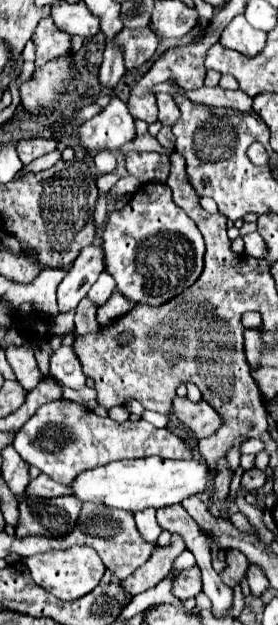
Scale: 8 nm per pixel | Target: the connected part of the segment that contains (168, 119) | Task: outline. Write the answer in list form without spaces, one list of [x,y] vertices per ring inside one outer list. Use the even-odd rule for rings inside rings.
[[[158,92],[158,94],[156,94],[156,106],[158,106],[158,110],[160,110],[158,120],[162,122],[162,126],[172,126],[174,120],[178,118],[178,114],[180,114],[180,110],[178,110],[178,106],[174,104],[172,96],[170,96],[170,94],[164,94],[164,92]]]

